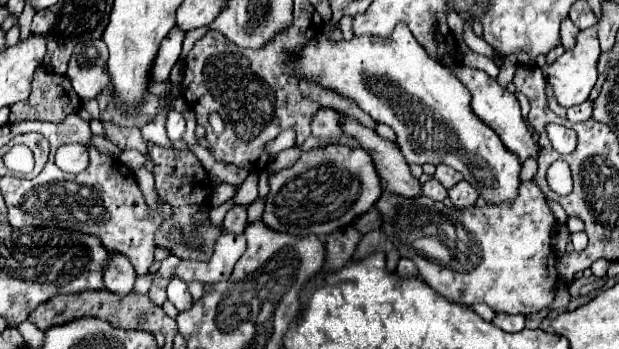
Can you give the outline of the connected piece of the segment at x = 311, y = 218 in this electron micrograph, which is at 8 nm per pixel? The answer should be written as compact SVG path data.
M326 146L302 152L290 166L270 176L270 194L262 214L264 226L294 236L332 234L348 226L356 216L368 212L382 196L382 180L374 170L372 158L350 146Z

